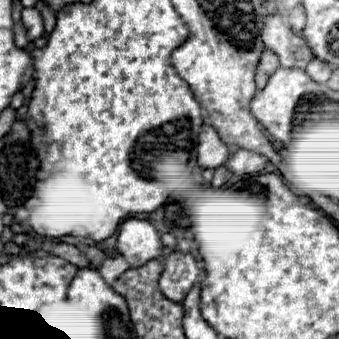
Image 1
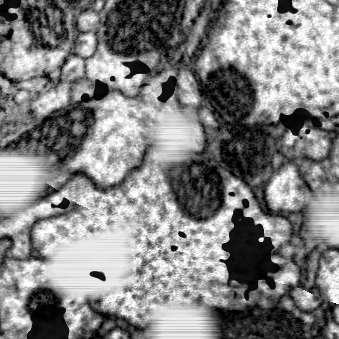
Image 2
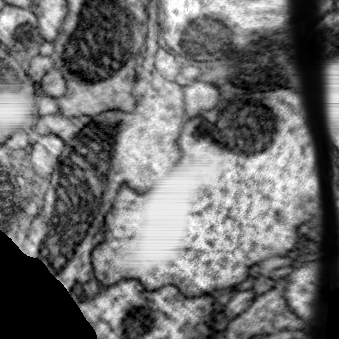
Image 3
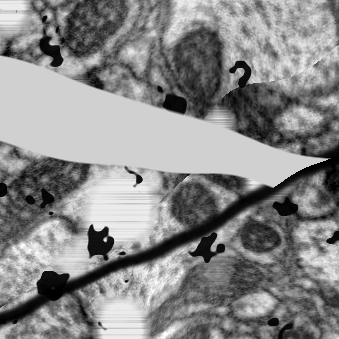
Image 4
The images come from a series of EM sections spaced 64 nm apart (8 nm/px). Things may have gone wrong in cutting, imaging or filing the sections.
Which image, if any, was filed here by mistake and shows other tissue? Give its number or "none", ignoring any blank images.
none

